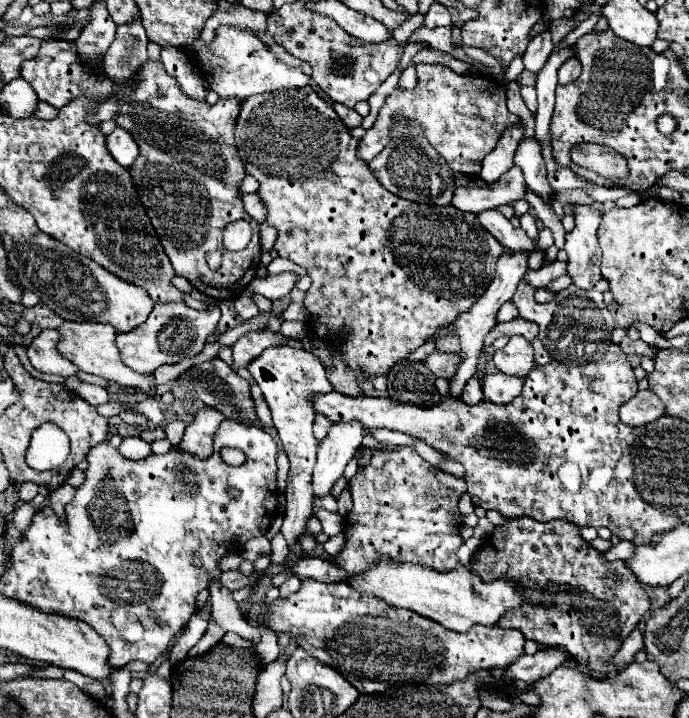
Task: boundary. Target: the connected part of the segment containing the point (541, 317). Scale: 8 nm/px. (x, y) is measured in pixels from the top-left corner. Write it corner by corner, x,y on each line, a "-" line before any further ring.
521,281
511,301
517,305
519,317
535,321
539,325
539,339
549,349
555,361
571,361
575,365
585,365
597,361
607,351
611,331
615,329
615,321
611,311
603,303
603,295
597,289
583,291
571,285
559,291
551,303
537,303
533,299
533,291
533,287

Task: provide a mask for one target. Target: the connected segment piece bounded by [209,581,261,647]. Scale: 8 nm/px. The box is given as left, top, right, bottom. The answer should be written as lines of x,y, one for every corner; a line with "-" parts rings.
213,581
209,585
209,593
211,593
211,621
217,623
219,627
223,627
225,631
233,631
233,633
241,635
253,647
257,647
259,639
261,639
259,629
251,627
251,623
245,619
241,607
235,603
231,591
221,587
217,581

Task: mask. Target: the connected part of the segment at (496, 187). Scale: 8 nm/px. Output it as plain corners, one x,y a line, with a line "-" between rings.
513,165
499,181
487,183
477,177
469,177
467,185
459,185
455,189
451,205
461,211
481,213
487,209
495,209
499,205
509,205
517,199
525,197
525,181
523,173
517,165

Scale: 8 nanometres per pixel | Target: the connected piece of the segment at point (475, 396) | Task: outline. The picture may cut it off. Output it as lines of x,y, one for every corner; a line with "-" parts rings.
471,377
471,381
467,381
465,391
463,391
461,397
463,397
467,403
479,403
479,401
481,401
483,393
481,393
481,381
479,381
479,377

